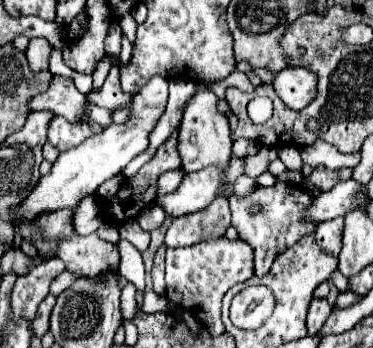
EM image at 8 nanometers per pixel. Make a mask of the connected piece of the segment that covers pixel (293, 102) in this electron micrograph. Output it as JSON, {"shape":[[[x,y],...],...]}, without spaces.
{"shape":[[[285,68],[275,76],[277,96],[293,110],[303,110],[317,92],[317,74],[307,68]]]}

